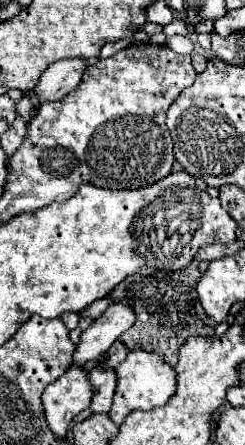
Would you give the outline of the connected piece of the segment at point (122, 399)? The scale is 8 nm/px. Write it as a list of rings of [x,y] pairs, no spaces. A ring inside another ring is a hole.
[[[131,350],[129,356],[115,368],[117,372],[117,390],[113,396],[113,406],[109,410],[109,418],[119,426],[127,414],[133,410],[151,410],[155,406],[165,406],[177,388],[175,370],[155,352]]]

